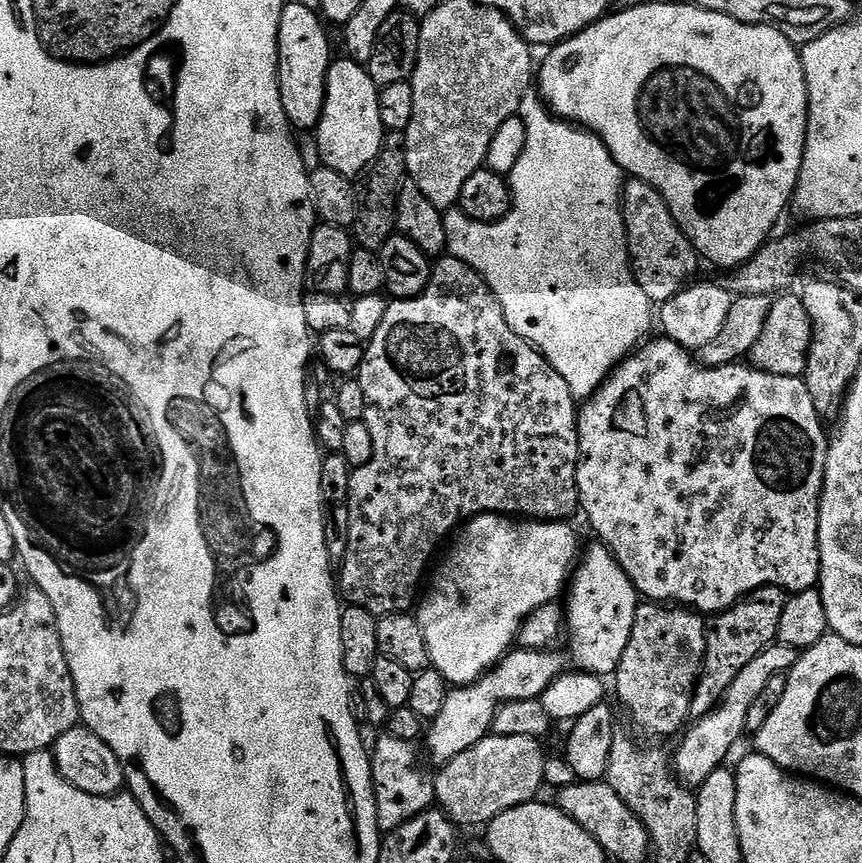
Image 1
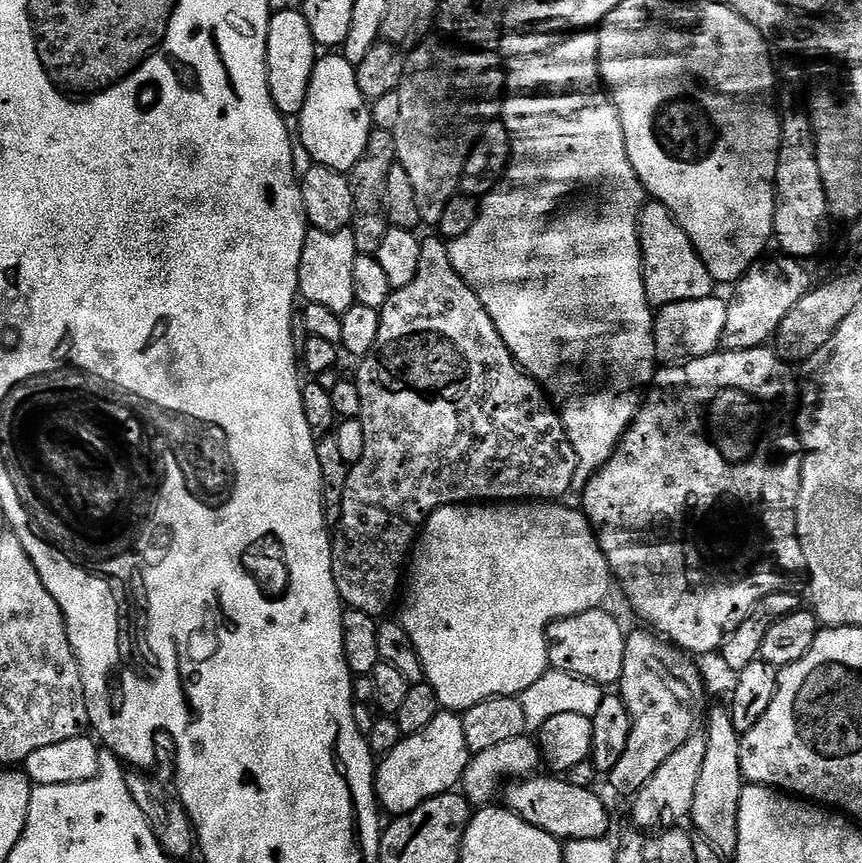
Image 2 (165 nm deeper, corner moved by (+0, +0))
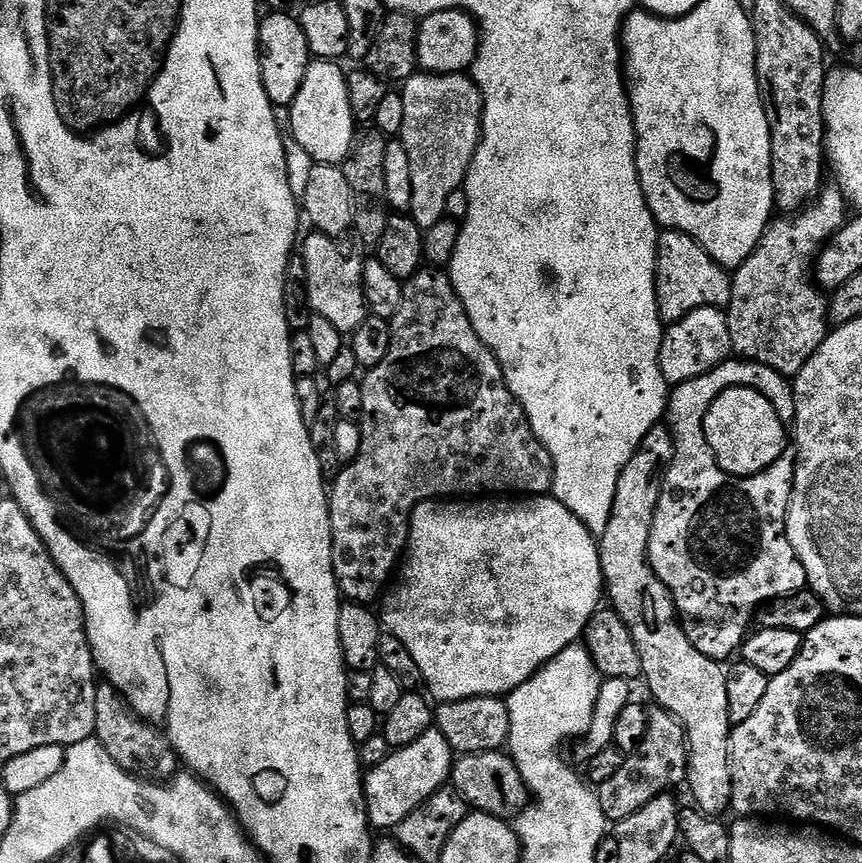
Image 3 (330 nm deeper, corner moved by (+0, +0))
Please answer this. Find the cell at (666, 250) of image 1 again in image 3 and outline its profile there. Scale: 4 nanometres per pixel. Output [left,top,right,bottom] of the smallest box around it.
[656,231,732,325]

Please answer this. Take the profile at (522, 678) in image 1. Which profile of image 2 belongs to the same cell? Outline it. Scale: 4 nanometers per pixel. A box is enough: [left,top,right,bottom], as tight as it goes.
[376,710,470,818]

